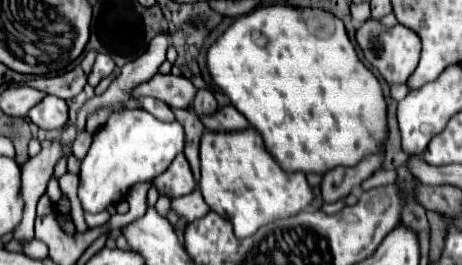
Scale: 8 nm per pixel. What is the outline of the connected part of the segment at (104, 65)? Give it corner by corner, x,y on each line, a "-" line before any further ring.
98,54
96,62
94,62
94,68
92,68
90,76
88,76
88,84
90,84
92,88
96,88
98,82
100,82
102,78
110,76
114,68
116,68
116,66
114,66
114,60
112,60
110,56
106,56
106,54

